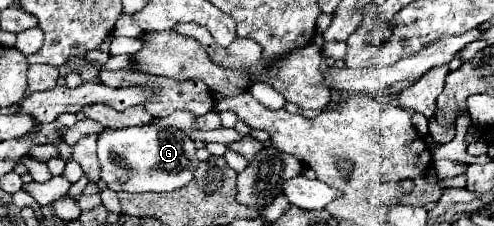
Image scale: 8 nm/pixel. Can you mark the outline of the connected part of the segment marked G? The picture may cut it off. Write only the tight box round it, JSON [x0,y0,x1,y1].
[98,123,198,191]

